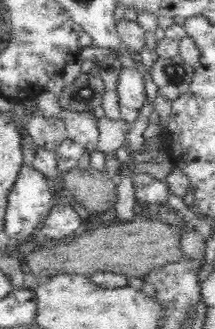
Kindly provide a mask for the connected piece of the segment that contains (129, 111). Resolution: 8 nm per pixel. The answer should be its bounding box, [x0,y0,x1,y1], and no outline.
[117,67,146,124]

